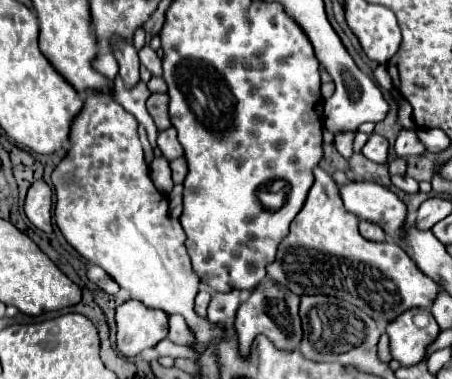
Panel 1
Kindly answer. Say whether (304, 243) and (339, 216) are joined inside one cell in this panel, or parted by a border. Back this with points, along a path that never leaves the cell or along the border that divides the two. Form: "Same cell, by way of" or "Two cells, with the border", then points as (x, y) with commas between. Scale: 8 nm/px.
Same cell, by way of (333, 240)

